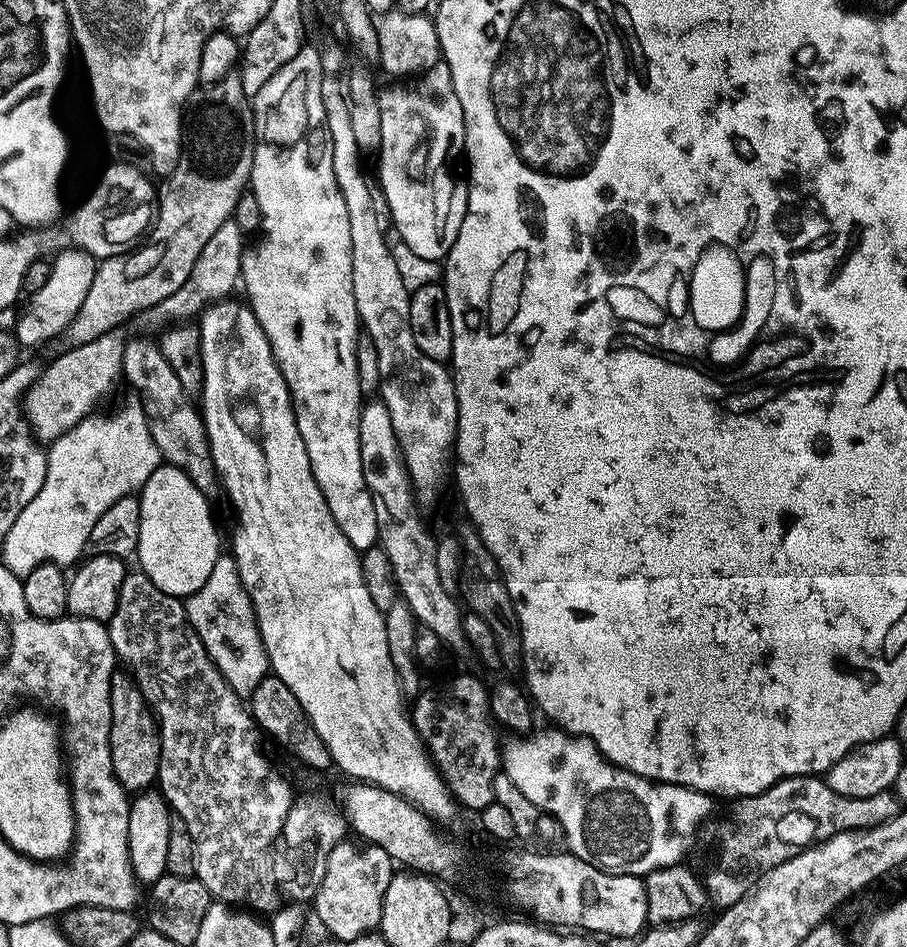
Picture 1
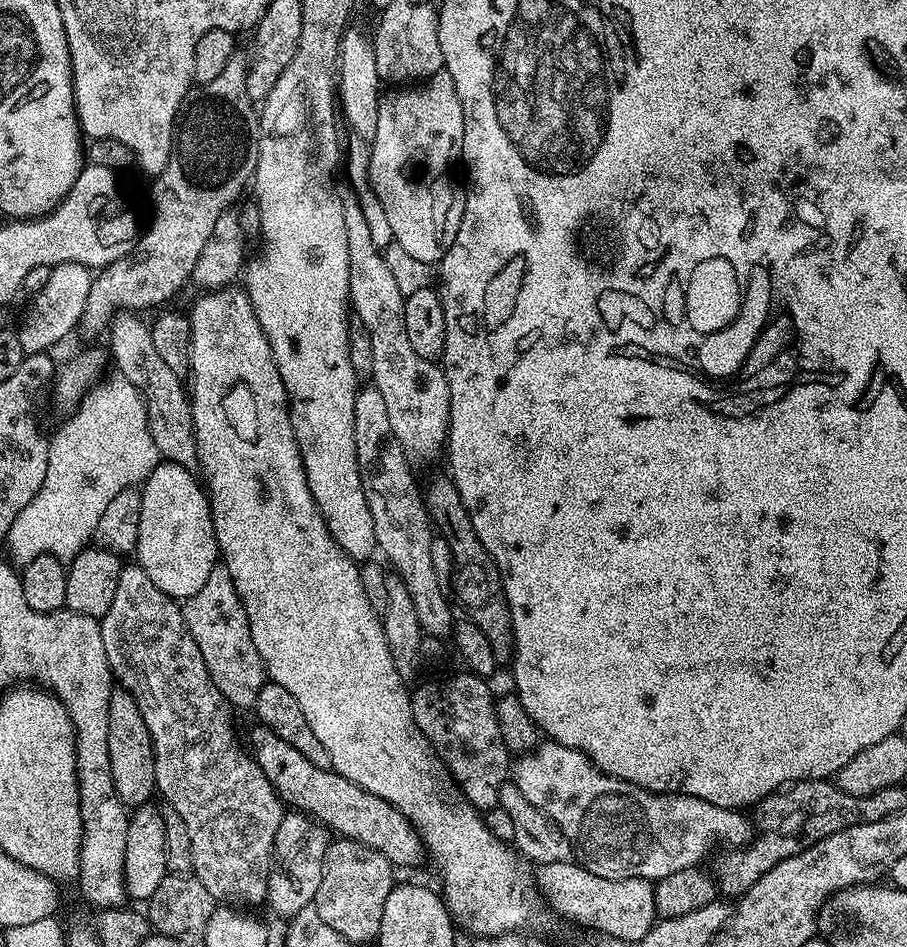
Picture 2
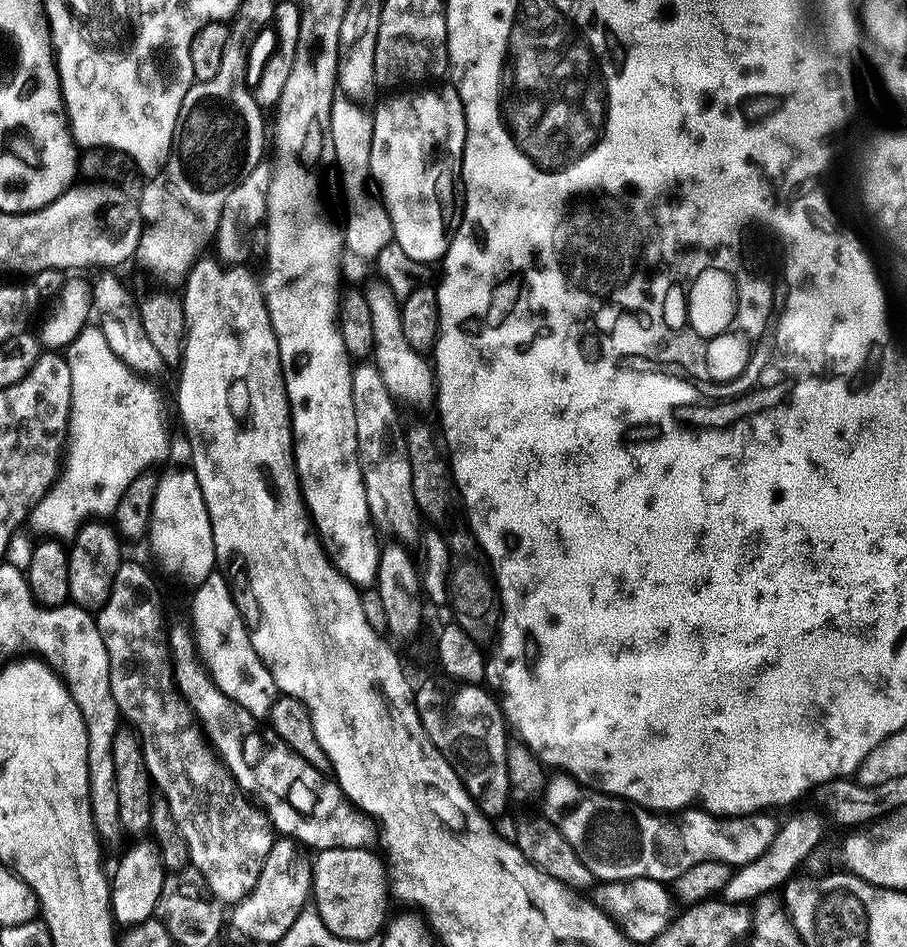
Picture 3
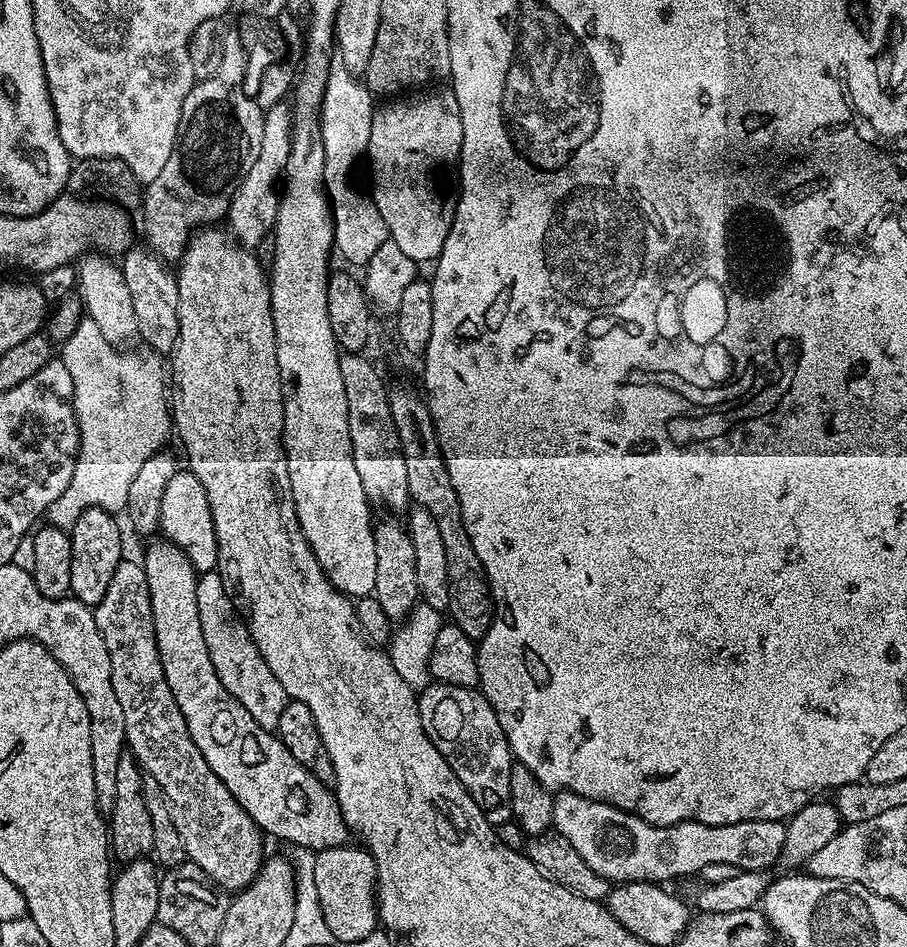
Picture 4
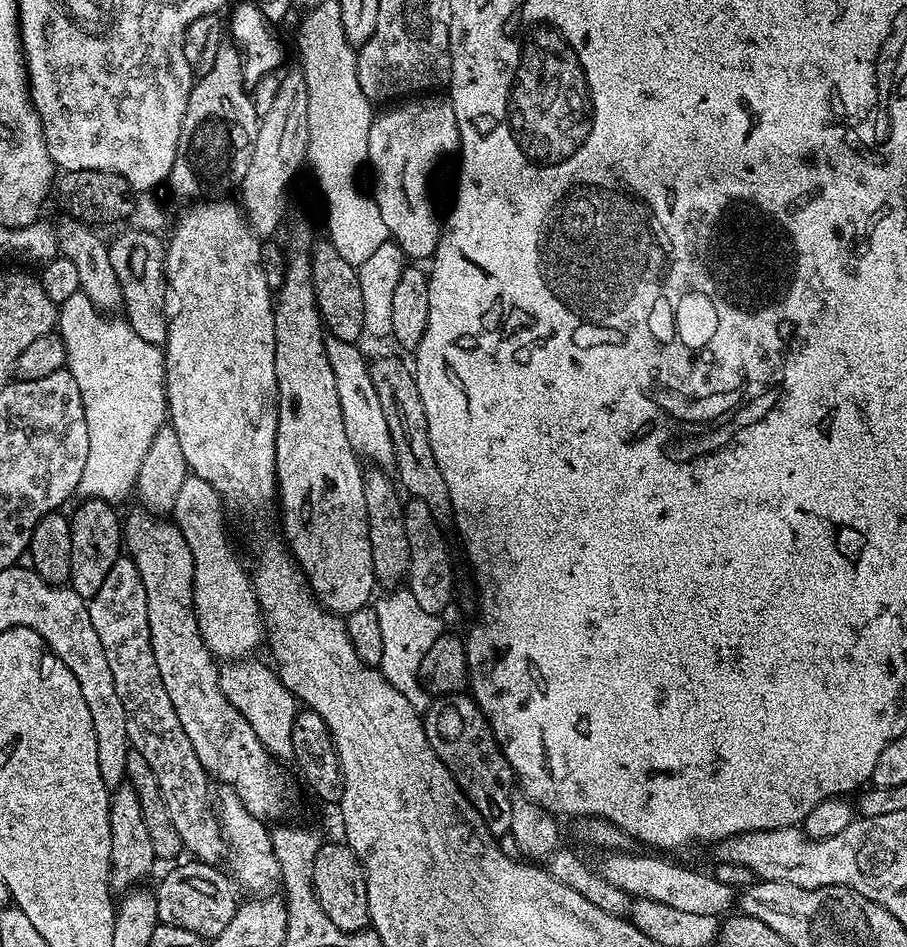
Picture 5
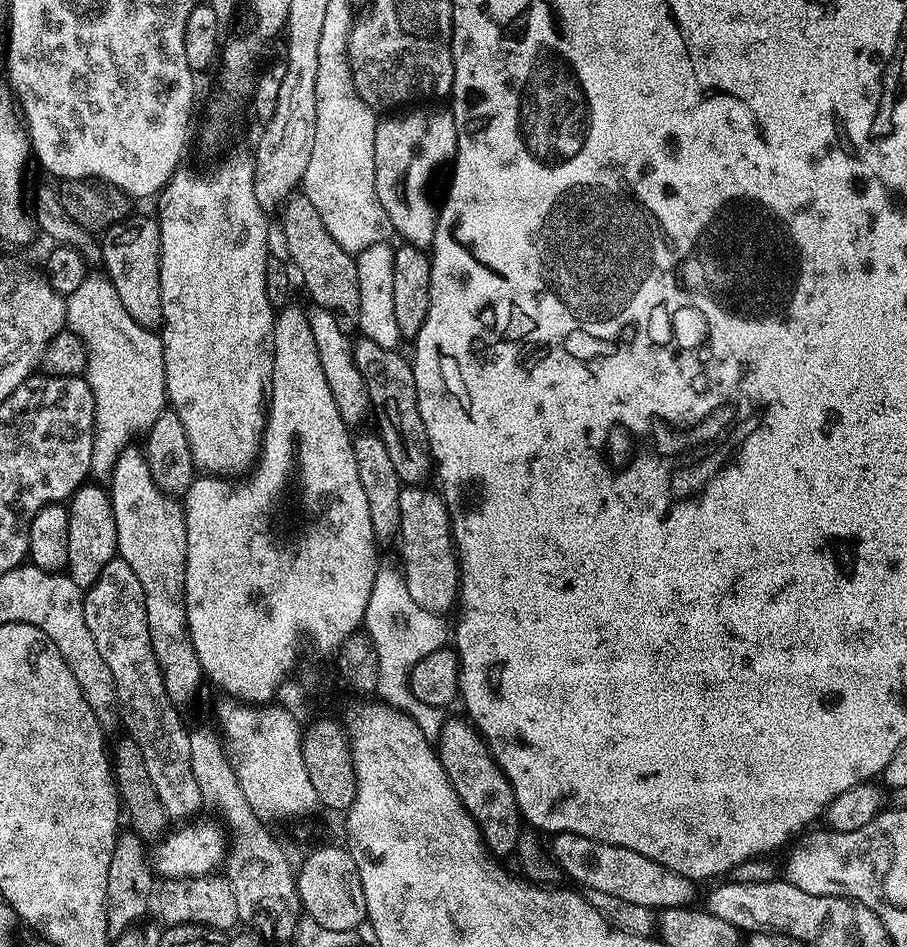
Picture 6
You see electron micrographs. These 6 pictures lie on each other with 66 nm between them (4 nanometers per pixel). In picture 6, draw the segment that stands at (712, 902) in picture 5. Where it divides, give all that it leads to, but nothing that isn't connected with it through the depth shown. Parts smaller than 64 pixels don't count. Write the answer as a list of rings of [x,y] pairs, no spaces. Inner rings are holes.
[[[559,832],[553,837],[550,852],[563,873],[582,884],[585,889],[594,889],[640,904],[651,910],[664,911],[691,907],[697,900],[697,883],[676,871],[670,871],[653,859],[625,847],[602,843],[573,832]]]

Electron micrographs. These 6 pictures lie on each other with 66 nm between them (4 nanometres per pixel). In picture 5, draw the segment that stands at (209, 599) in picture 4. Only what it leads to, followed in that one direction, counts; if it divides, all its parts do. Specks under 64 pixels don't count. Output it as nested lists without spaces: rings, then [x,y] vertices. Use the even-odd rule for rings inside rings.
[[[244,658],[239,662],[228,662],[220,669],[220,689],[222,694],[254,726],[254,734],[273,757],[285,758],[292,754],[292,731],[298,711],[298,701],[292,691],[280,680],[271,667],[259,664],[256,658]]]

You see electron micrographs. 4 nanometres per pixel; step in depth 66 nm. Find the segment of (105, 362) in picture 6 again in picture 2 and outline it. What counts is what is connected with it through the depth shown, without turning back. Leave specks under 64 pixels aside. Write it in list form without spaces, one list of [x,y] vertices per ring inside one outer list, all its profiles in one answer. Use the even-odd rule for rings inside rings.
[[[105,375],[84,393],[84,397],[69,416],[72,417],[56,433],[51,433],[48,445],[48,469],[38,494],[30,498],[30,502],[24,507],[22,514],[14,518],[8,531],[6,547],[12,551],[11,559],[20,560],[21,565],[28,564],[42,554],[56,556],[65,562],[71,561],[72,557],[77,556],[93,539],[98,518],[102,518],[102,510],[110,506],[110,501],[116,495],[122,494],[122,490],[147,480],[148,475],[162,460],[150,434],[144,398],[125,376]]]

